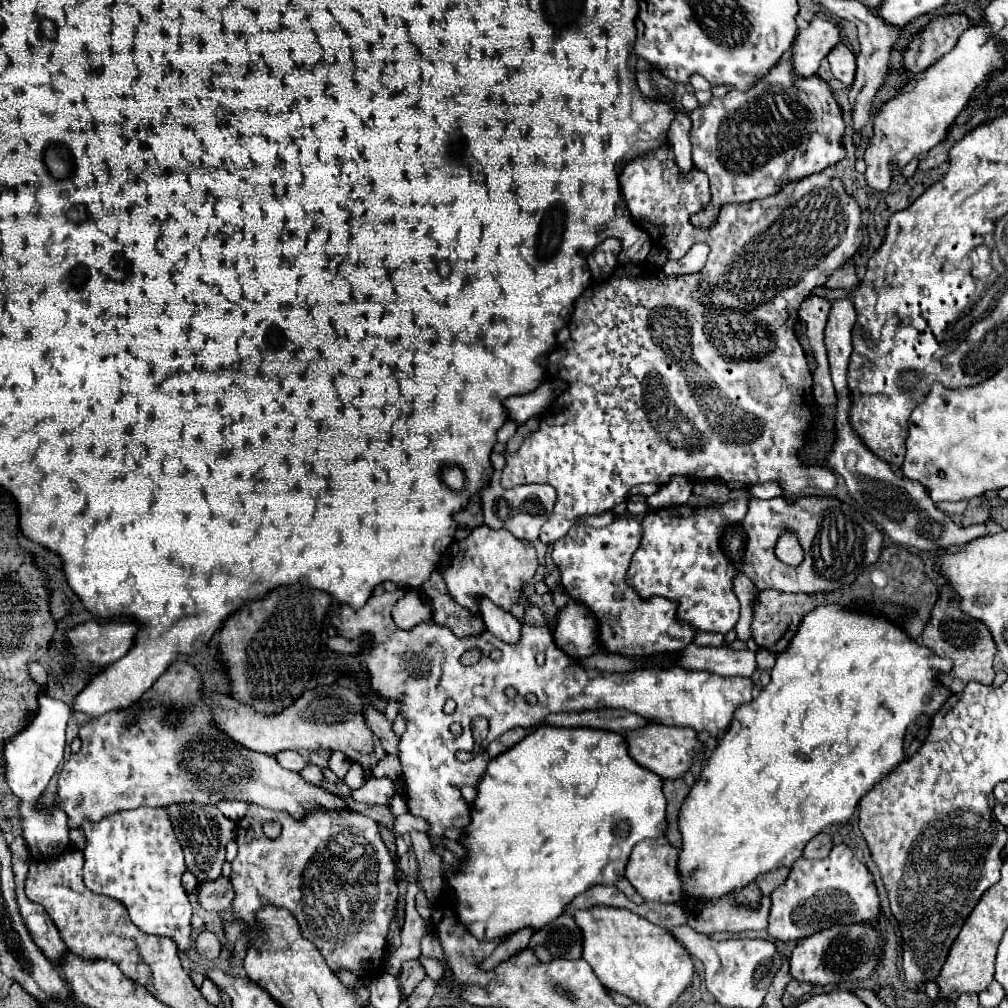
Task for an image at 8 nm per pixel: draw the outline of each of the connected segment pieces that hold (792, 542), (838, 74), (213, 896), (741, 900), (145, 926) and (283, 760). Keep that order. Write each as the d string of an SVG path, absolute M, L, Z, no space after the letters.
M784 531L774 547L774 553L776 557L786 563L786 565L792 565L792 567L798 567L804 559L804 551L802 551L802 545L798 543L796 539L796 533L794 531Z
M840 43L838 47L830 51L828 61L830 61L830 71L834 73L834 77L842 81L844 85L852 85L854 73L856 73L856 57L844 43Z
M228 877L214 879L214 881L204 881L200 885L198 893L198 903L208 909L208 911L224 911L232 905L234 901L234 887Z
M756 883L744 887L742 891L738 891L738 893L734 895L734 901L736 901L738 905L746 905L746 907L756 907L756 905L760 903L760 899L762 899L762 893L760 893L760 889L758 889Z
M138 807L134 813L112 813L100 821L84 821L80 831L86 839L84 885L92 893L118 899L144 933L170 937L180 951L188 953L192 949L192 903L180 881L186 871L182 845L166 809Z
M280 751L276 755L276 761L284 767L284 769L290 769L290 771L300 771L306 767L306 759L296 753L296 751Z

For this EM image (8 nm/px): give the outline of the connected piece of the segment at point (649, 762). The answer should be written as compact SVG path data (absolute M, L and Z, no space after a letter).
M650 721L646 727L624 731L624 737L628 743L630 757L642 767L660 775L662 779L678 779L686 771L690 771L692 765L700 765L704 761L702 743L696 739L696 731L692 731L690 727L668 727L668 725Z

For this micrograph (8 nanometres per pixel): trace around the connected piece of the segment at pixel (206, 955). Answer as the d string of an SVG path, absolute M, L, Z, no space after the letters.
M202 931L202 933L198 935L198 939L196 939L196 951L200 953L202 959L212 961L212 959L216 959L216 957L220 955L222 947L220 947L220 941L218 941L218 937L216 937L214 933Z

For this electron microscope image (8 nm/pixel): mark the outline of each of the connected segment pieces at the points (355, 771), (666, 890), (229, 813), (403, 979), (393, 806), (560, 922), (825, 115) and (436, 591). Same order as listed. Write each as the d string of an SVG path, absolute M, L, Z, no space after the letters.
M356 762L352 763L353 764L351 764L351 768L344 780L352 790L356 790L364 784L365 778L362 772L362 767L359 764L355 764Z
M666 837L658 839L644 839L640 841L628 861L626 879L634 885L634 889L646 901L660 901L660 903L676 903L680 899L680 879L678 879L678 849L668 843Z
M226 801L226 803L216 803L216 807L232 821L240 821L246 815L246 803L242 801Z
M418 959L402 963L402 971L398 975L398 987L400 987L400 991L404 995L410 995L414 991L414 987L420 983L420 979L424 979L424 975L426 975L426 971L420 965Z
M394 795L394 797L390 799L388 807L390 807L390 813L392 813L394 817L396 817L396 815L402 815L402 813L406 813L406 811L408 811L408 805L406 805L404 795Z
M564 913L552 923L534 931L528 949L534 951L534 955L544 963L552 959L580 959L582 935L580 929L576 929L574 919Z
M784 55L768 75L760 77L748 91L732 89L724 97L712 97L708 103L696 107L690 113L692 119L692 161L696 169L704 171L710 179L712 199L708 207L690 219L695 227L710 227L716 222L722 205L744 203L752 199L764 199L774 195L784 187L784 183L798 181L812 173L824 171L828 165L836 165L844 159L846 149L842 137L846 123L842 117L842 107L832 95L832 89L820 75L800 77L792 67L792 55Z
M434 571L432 577L428 579L428 583L422 585L422 591L430 599L432 613L438 619L438 623L444 623L456 635L460 635L460 637L476 635L478 631L484 629L480 615L472 613L468 607L462 607L452 599L452 595L448 593L448 587L438 571Z

